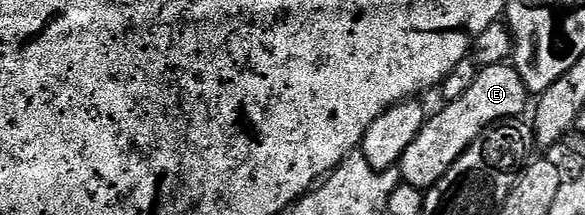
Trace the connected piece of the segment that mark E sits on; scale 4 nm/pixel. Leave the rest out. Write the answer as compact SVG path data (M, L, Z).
M501 63L479 70L476 81L468 85L468 89L459 99L446 103L443 111L438 111L427 118L426 123L420 129L416 141L408 145L408 149L402 155L401 169L402 182L429 189L448 173L448 169L461 157L464 149L476 141L476 137L487 127L497 124L499 121L509 121L521 116L526 107L528 92L520 73L513 65Z

